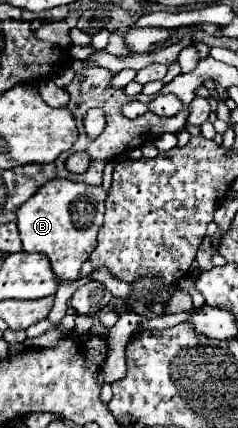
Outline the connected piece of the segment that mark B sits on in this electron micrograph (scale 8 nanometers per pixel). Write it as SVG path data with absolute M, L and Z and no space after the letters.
M60 177L48 181L18 209L18 229L24 251L46 253L60 281L76 281L82 263L96 247L96 235L104 223L104 201L106 191L102 185L74 183Z

